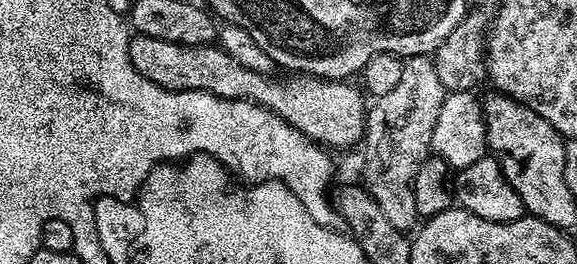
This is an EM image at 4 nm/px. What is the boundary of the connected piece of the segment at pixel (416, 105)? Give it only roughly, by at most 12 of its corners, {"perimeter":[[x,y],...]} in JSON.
{"perimeter":[[430,55],[367,108],[361,183],[398,232],[445,89]]}

